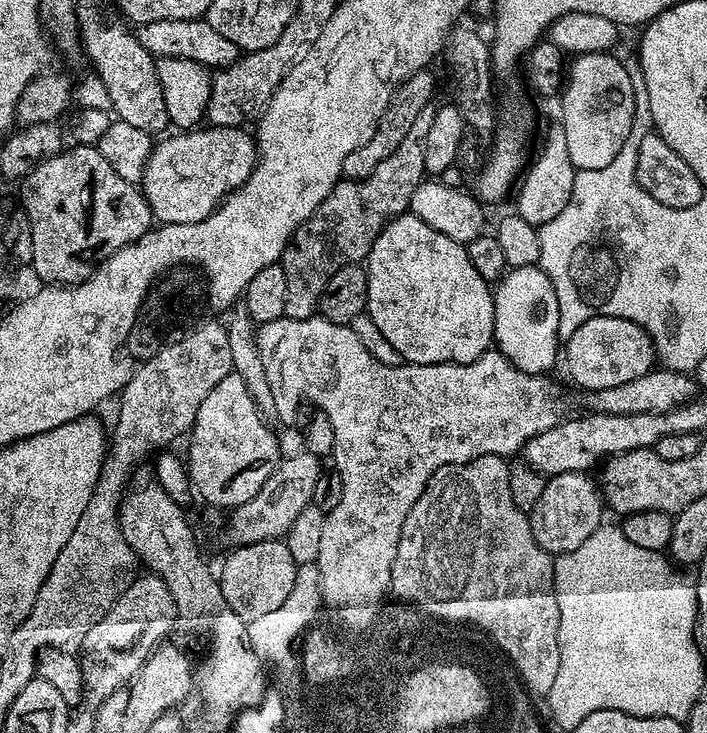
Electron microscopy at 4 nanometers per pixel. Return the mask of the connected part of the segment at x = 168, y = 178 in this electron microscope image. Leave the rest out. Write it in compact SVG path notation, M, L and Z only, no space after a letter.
M200 126L153 143L138 185L160 224L202 222L235 188L241 188L256 165L256 141L251 131Z

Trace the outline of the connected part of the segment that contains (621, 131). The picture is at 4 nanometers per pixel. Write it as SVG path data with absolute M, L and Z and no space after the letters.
M607 52L582 54L567 65L564 87L558 96L558 123L565 130L570 162L576 170L602 170L622 150L634 122L633 79L633 73L624 69L616 54Z

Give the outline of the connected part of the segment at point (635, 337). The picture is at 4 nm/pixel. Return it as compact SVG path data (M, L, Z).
M590 316L577 324L580 325L566 336L562 364L568 367L569 378L578 387L597 392L622 386L622 382L634 382L634 378L642 378L642 374L653 371L658 360L656 348L642 326L617 316Z

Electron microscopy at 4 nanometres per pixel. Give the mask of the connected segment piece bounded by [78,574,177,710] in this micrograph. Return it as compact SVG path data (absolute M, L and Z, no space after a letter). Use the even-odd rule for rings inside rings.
M141 575L135 580L126 590L126 594L122 594L122 598L118 598L114 602L114 606L110 606L110 610L104 615L102 622L94 622L94 626L90 626L90 630L86 630L86 634L79 641L78 659L84 679L83 703L89 704L89 709L100 708L106 702L106 698L110 698L110 694L121 691L125 685L131 682L138 674L140 667L144 665L148 655L154 651L157 644L167 637L164 635L171 628L177 627L174 598L171 597L170 590L167 589L159 576L145 575Z

